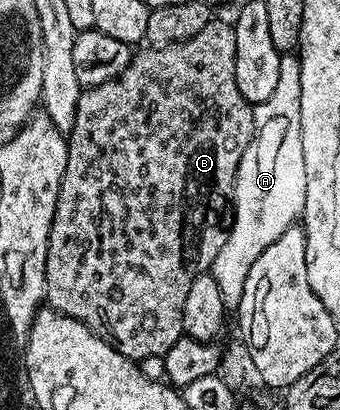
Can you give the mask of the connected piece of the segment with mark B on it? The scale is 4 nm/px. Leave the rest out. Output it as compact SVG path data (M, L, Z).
M212 18L205 30L197 30L187 40L177 44L166 44L163 48L144 47L144 52L136 51L129 66L117 78L101 82L92 88L84 87L77 102L77 118L67 136L67 161L65 178L61 178L61 190L57 194L57 210L53 214L53 226L49 230L49 250L45 258L46 303L69 318L77 318L89 330L93 330L105 342L109 342L130 360L141 361L154 356L164 356L184 335L183 311L189 286L202 274L211 271L213 258L225 246L231 224L235 221L235 179L241 158L255 137L254 107L237 90L235 59L237 58L237 38L234 27L219 18Z

